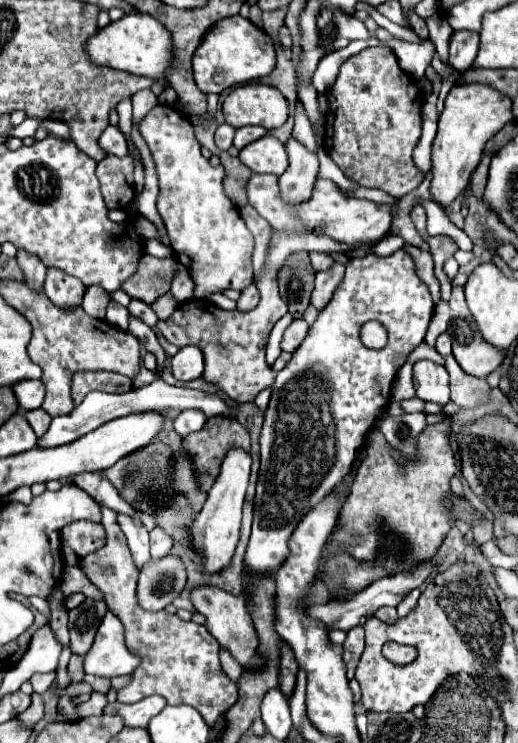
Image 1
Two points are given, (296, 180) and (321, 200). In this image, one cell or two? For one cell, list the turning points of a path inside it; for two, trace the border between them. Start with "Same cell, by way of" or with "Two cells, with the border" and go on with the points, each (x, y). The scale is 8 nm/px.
Two cells, with the border (279, 178), (281, 198), (285, 202), (294, 205), (309, 201), (317, 179)

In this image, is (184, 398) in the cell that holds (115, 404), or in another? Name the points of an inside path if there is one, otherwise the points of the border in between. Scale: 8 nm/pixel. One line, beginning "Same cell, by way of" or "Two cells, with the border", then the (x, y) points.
Same cell, by way of (149, 399)

